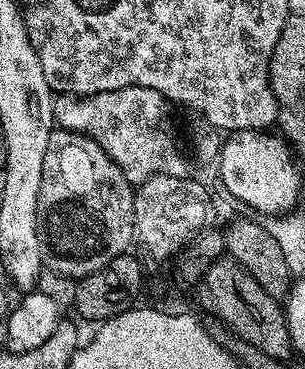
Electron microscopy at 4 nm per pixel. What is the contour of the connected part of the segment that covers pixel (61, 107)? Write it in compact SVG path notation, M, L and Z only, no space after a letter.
M128 86L102 94L78 96L57 94L53 98L53 120L62 130L72 130L93 138L132 184L146 182L155 174L184 175L185 158L173 139L173 122L169 119L171 103L155 88Z

